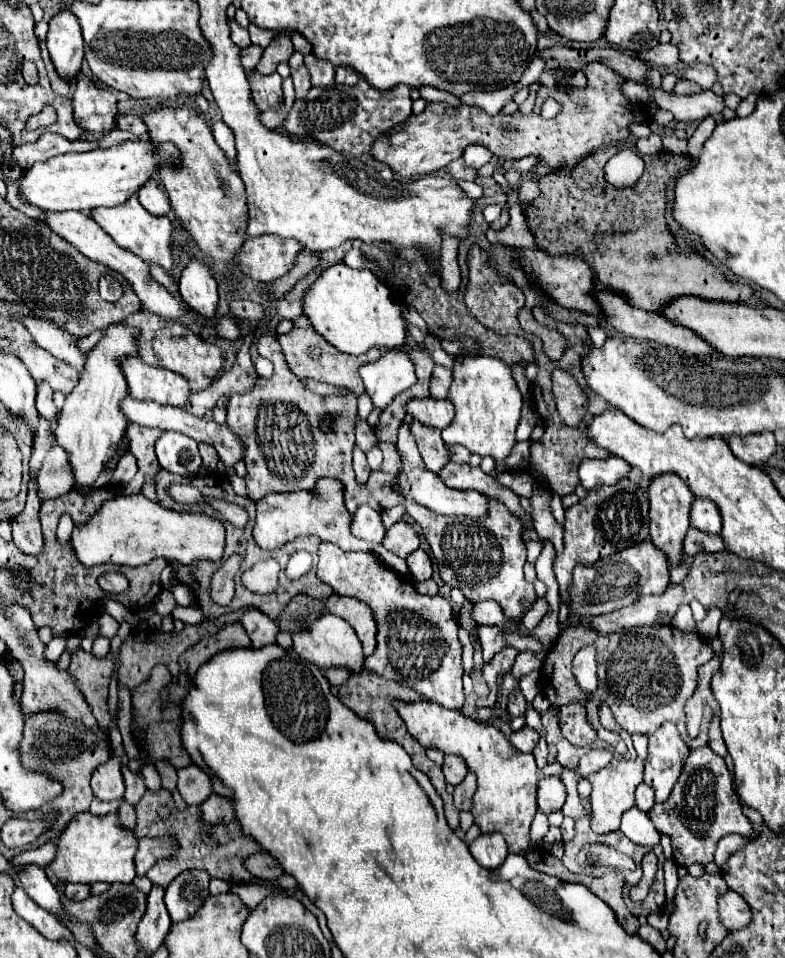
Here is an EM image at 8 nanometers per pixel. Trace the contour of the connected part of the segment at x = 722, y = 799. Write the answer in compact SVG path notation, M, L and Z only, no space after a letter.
M709 746L691 750L669 800L665 800L663 804L655 804L649 816L655 828L671 838L673 858L683 868L695 862L709 864L713 860L719 838L723 838L725 834L737 832L747 838L753 836L753 824L741 812L739 798L735 790L731 790L731 774L725 766L725 760L717 756Z

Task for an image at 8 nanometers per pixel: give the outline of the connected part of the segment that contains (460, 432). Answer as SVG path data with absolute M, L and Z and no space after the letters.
M459 356L453 366L449 400L455 406L455 418L445 430L441 430L443 442L461 444L471 454L491 456L495 462L503 462L517 444L515 430L521 418L523 404L517 382L511 376L511 368L497 358Z

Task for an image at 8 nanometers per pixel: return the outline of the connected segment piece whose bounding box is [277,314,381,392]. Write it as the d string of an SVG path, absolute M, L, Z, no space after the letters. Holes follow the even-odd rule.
M301 314L299 318L293 320L293 328L287 332L287 334L279 334L277 336L281 348L283 348L283 354L285 354L285 360L289 364L289 370L299 378L299 380L305 380L305 378L313 378L317 382L325 382L325 384L333 384L333 386L345 386L347 390L353 390L353 392L363 392L363 382L359 378L359 366L367 362L375 362L381 358L381 352L377 348L369 350L367 354L363 356L349 356L349 354L343 354L339 350L335 350L321 334L315 334L315 330L311 330L311 322L307 322L307 316ZM309 348L321 348L321 356L319 358L311 358L307 354Z

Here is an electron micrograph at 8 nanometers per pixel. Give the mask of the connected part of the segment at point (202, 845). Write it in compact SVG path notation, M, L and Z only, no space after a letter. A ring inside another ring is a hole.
M159 788L157 792L147 790L145 796L141 798L141 802L135 806L135 810L137 810L137 828L135 828L137 838L173 836L179 846L173 856L159 860L157 866L153 866L147 872L147 876L153 884L167 888L175 876L179 876L181 872L187 872L187 870L205 870L205 872L209 872L209 876L221 878L225 882L249 882L249 880L253 880L253 874L245 868L243 862L247 856L251 856L255 852L263 852L263 848L253 838L245 838L237 820L229 822L227 826L225 824L209 826L203 822L199 806L189 806L187 810L177 810L173 804L171 792L165 788ZM161 804L167 804L171 810L171 816L167 820L161 820L157 816L157 810Z

